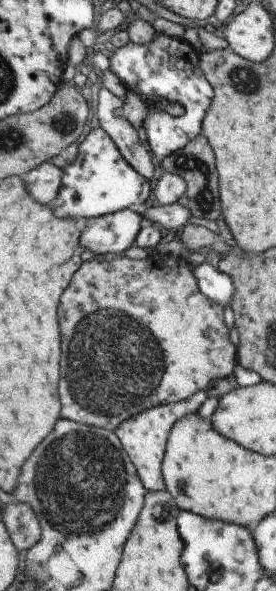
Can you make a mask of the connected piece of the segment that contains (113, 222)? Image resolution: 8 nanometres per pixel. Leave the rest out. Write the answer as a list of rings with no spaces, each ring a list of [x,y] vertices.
[[[140,207],[124,208],[106,215],[91,217],[84,221],[84,229],[79,233],[79,244],[86,250],[90,250],[96,258],[122,255],[122,252],[132,245],[136,234],[140,229]]]

